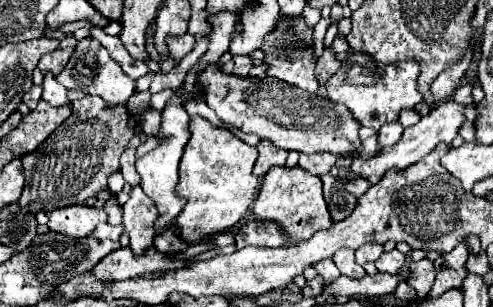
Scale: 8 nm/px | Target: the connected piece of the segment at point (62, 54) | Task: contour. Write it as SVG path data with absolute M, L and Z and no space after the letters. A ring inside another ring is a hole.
M67 34L67 36L61 40L61 44L59 44L59 48L57 48L55 52L51 52L51 54L47 54L47 56L43 56L43 58L39 60L39 70L41 70L43 74L51 72L51 74L57 76L57 74L65 68L65 64L67 64L67 60L71 58L75 46L77 46L77 40L73 38L73 34Z

